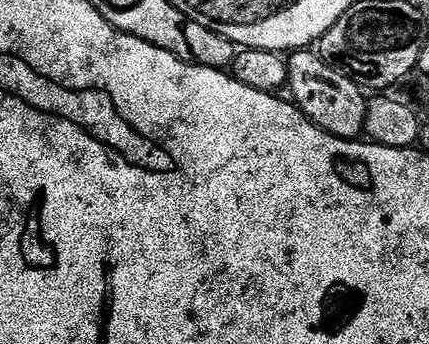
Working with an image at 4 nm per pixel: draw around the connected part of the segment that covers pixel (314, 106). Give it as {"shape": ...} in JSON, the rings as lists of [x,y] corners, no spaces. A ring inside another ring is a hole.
{"shape":[[[313,49],[294,51],[288,56],[288,94],[312,123],[340,139],[357,139],[365,130],[367,95],[350,75],[323,61]]]}

